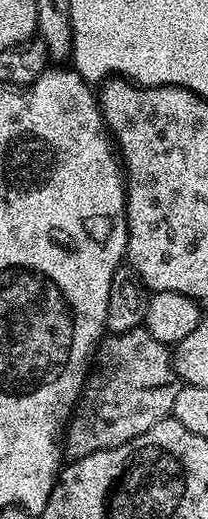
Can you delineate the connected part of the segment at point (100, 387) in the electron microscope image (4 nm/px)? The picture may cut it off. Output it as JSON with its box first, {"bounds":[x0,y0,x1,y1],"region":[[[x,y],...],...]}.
{"bounds":[64,327,180,461],"region":[[[144,327],[133,329],[132,331],[124,331],[123,333],[110,333],[101,338],[100,344],[92,358],[92,368],[86,378],[82,395],[78,399],[77,405],[74,406],[74,412],[70,415],[70,420],[66,426],[64,434],[64,453],[70,461],[78,461],[81,457],[92,455],[96,451],[104,451],[105,449],[115,449],[124,443],[128,443],[132,439],[136,439],[140,435],[144,435],[144,431],[148,431],[156,423],[167,420],[174,412],[174,404],[176,403],[176,395],[180,388],[180,378],[177,371],[174,370],[171,350],[164,343],[160,343],[160,339],[152,339],[152,335]]]}

